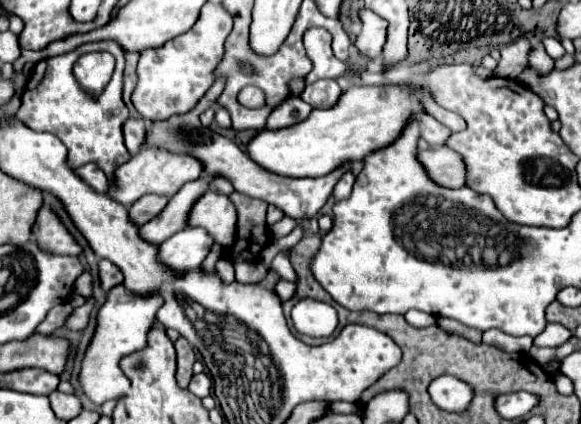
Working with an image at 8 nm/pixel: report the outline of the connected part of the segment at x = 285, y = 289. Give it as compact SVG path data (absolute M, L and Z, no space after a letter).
M277 281L275 283L275 293L281 297L281 301L287 301L287 299L291 299L293 297L293 293L295 293L295 283L291 283L291 281Z

